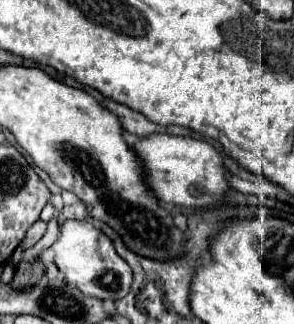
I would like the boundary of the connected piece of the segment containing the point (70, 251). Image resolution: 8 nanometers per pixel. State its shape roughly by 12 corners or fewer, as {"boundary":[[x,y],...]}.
{"boundary":[[87,221],[51,245],[67,283],[117,301],[133,271]]}

